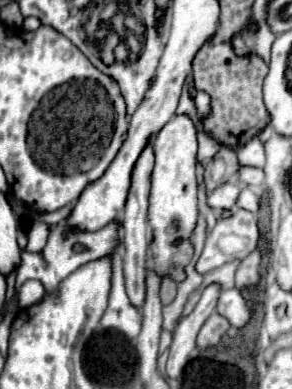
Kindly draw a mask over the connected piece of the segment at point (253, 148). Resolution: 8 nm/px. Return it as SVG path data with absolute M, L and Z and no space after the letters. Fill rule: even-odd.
M251 138L247 144L237 148L237 158L241 166L263 168L265 166L265 148L259 138Z

